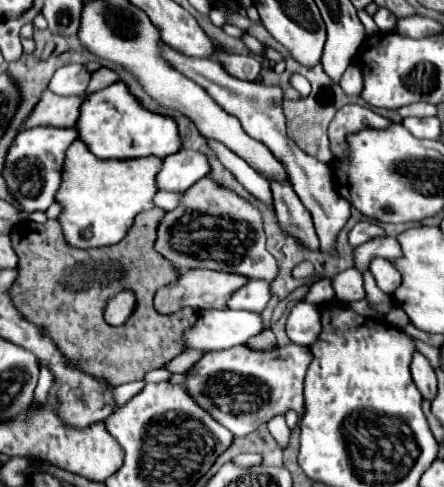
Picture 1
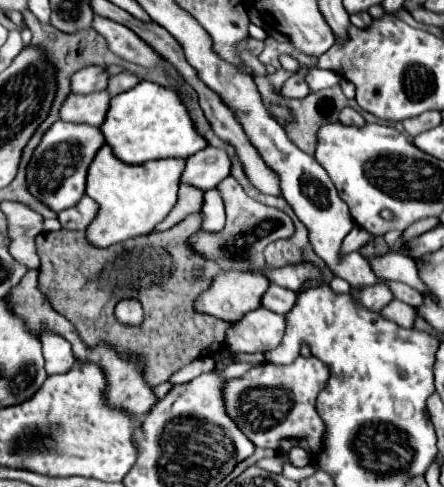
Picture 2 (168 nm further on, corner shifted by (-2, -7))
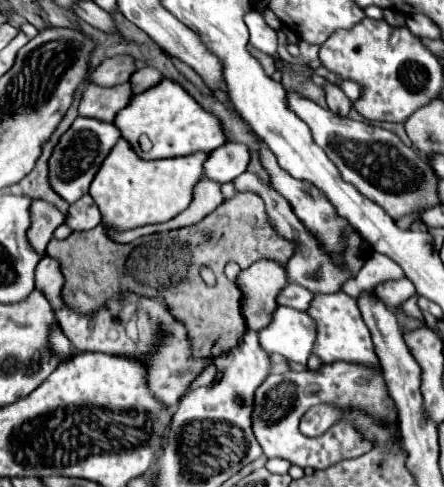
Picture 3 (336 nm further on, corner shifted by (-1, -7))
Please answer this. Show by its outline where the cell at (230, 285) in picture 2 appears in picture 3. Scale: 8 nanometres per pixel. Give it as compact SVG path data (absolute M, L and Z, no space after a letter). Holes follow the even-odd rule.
M261 260L243 270L237 282L243 292L243 318L247 328L267 328L277 308L277 294L287 286L285 268L273 260Z

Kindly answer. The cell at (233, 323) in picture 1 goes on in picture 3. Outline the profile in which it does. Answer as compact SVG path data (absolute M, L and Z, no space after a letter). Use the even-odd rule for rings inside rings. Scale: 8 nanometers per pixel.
M279 306L269 328L259 332L259 340L269 354L283 354L297 364L307 364L315 338L315 320L307 312L289 306Z

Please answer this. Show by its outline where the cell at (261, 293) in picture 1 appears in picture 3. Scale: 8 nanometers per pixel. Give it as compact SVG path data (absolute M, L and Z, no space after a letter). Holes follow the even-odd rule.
M289 284L283 294L279 294L279 304L283 306L291 306L291 308L299 308L299 310L307 310L313 302L315 294L309 292L307 288L299 286L299 284Z

